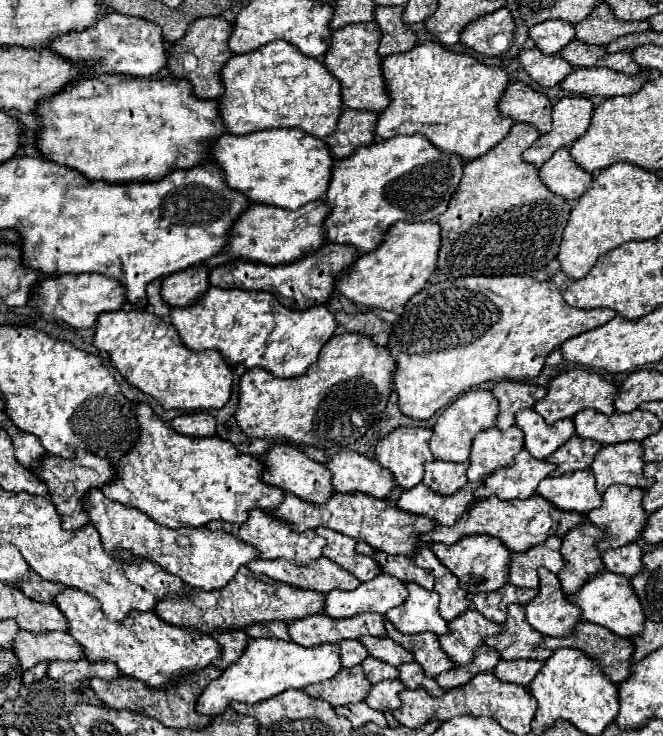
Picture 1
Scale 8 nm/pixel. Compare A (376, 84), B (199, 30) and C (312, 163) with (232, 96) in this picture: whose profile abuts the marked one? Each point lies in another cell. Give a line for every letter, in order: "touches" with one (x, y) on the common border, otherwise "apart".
A: touches (335, 78)
B: touches (220, 78)
C: touches (276, 127)

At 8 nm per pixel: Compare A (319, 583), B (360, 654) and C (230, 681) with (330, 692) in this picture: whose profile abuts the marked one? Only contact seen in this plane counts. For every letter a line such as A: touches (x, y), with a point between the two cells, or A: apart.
A: apart
B: touches (352, 666)
C: touches (323, 681)

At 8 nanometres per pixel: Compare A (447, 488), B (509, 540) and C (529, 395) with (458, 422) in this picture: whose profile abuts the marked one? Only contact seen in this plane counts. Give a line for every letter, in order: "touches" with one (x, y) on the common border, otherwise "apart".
A: touches (452, 460)
B: apart
C: touches (498, 406)

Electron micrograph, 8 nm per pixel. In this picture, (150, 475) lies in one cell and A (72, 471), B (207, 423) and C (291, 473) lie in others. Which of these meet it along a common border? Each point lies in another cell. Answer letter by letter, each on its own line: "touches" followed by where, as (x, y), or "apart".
A: touches (112, 480)
B: touches (189, 436)
C: touches (268, 482)

